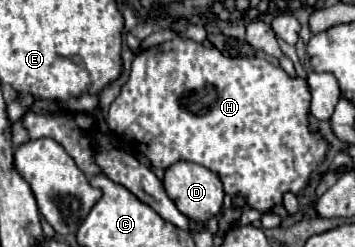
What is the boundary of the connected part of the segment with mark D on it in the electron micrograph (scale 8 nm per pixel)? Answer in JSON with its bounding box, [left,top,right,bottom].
[163,162,225,222]

